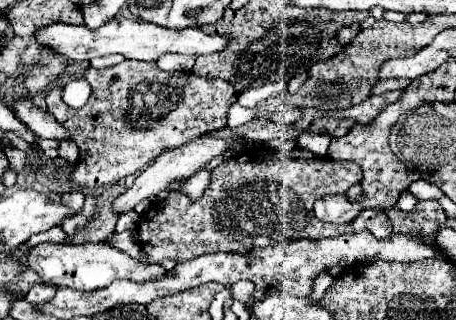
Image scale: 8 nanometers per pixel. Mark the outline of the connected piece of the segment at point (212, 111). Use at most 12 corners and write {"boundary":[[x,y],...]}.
{"boundary":[[133,59],[75,73],[47,113],[85,155],[63,187],[117,183],[223,129],[225,79]]}

